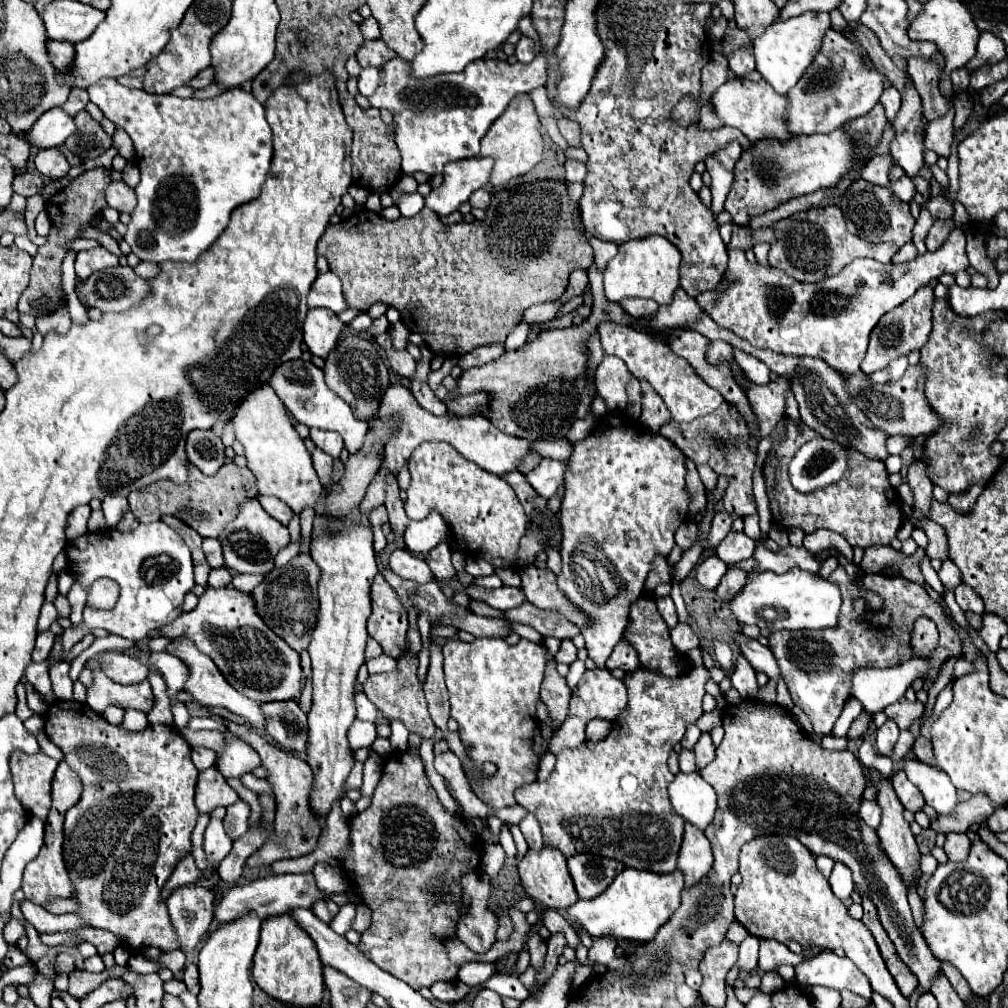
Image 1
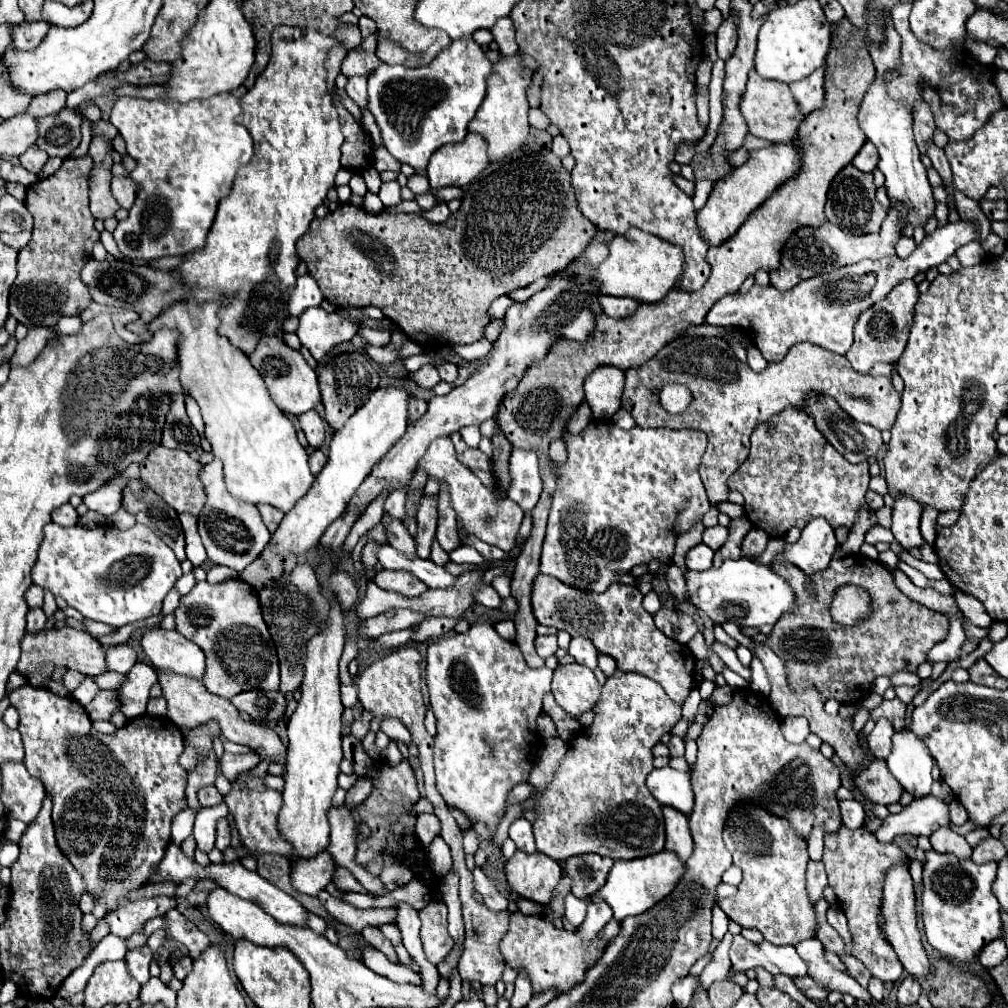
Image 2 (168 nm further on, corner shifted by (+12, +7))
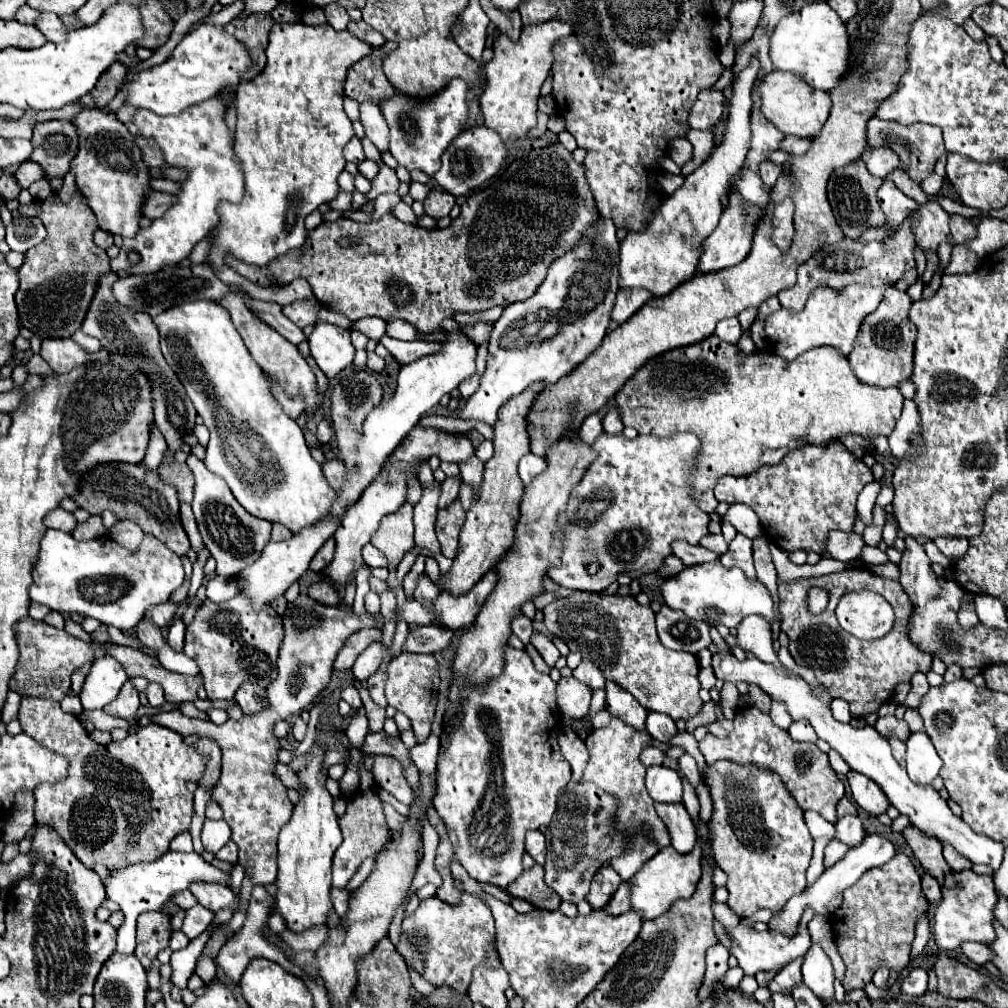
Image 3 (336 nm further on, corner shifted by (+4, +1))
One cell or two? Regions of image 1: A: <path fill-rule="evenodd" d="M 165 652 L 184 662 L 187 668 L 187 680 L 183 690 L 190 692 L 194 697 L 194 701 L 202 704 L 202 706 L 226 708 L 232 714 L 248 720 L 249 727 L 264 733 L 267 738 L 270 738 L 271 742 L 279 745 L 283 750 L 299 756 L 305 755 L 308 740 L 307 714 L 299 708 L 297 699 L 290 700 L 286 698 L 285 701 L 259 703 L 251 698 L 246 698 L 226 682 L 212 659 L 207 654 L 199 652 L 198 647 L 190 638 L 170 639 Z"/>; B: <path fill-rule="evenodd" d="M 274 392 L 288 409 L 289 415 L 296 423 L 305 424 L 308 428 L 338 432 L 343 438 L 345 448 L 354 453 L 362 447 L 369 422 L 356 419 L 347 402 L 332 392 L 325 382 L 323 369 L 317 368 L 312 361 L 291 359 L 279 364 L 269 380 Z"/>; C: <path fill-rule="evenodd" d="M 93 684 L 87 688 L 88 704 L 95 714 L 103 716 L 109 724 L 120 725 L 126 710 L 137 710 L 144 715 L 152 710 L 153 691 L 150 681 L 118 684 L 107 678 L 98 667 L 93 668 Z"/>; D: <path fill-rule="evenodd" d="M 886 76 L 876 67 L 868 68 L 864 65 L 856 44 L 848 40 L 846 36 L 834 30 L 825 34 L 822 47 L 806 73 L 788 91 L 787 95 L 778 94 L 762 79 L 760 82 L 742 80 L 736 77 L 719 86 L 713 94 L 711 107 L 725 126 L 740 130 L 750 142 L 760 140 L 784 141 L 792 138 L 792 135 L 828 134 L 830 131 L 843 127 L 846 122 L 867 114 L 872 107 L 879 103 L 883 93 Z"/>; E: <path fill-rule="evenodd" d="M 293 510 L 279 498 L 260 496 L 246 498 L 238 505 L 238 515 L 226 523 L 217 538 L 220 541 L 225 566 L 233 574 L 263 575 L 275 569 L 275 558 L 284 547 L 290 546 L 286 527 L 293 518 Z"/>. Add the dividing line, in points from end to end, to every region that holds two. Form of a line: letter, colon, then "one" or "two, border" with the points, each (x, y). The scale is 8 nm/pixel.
A: two, border (261, 703), (260, 711), (264, 723), (264, 732)
B: one
C: two, border (124, 711), (117, 705), (111, 704), (103, 714)
D: two, border (787, 95), (788, 105), (785, 123), (793, 134)
E: two, border (257, 498), (259, 504), (272, 517), (285, 526)

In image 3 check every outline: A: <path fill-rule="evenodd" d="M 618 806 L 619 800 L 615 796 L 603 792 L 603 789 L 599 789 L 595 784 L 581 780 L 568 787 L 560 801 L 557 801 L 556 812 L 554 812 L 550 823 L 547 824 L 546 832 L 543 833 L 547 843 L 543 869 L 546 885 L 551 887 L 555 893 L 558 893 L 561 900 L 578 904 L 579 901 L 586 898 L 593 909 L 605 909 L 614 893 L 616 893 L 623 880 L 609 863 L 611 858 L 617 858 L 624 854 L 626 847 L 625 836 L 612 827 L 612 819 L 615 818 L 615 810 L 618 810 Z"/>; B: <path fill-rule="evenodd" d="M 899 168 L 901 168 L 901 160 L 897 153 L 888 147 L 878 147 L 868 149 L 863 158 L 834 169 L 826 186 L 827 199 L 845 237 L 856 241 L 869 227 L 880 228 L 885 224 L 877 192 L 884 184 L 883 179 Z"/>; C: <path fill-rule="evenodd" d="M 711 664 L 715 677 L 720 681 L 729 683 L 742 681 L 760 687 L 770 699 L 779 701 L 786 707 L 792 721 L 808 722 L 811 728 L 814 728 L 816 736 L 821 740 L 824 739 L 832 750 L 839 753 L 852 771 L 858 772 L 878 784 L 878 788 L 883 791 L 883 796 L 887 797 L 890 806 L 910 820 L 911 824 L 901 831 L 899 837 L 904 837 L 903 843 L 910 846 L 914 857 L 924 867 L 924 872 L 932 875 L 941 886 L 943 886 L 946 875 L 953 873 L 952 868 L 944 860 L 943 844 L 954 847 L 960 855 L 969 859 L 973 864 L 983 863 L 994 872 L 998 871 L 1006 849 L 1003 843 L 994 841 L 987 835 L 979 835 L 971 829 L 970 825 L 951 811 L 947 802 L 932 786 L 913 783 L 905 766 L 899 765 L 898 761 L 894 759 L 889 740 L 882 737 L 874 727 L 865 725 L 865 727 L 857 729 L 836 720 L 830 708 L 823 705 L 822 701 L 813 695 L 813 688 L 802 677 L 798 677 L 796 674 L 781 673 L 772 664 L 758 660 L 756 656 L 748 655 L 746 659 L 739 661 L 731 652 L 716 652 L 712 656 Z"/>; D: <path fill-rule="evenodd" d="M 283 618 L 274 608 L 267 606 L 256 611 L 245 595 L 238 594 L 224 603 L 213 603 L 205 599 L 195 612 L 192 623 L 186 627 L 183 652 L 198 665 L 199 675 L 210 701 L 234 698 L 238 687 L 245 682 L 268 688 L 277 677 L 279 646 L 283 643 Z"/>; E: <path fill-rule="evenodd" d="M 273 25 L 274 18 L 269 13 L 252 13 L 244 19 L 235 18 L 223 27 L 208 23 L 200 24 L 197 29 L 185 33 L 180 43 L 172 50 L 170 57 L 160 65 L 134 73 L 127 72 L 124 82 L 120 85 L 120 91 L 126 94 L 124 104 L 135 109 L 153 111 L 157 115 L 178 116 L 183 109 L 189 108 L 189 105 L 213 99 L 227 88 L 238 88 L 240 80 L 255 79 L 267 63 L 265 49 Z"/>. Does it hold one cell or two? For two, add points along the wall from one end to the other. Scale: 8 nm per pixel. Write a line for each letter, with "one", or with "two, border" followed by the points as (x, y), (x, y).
A: two, border (608, 864), (603, 865), (594, 874), (585, 897)
B: two, border (863, 158), (867, 170), (882, 180)
C: two, border (910, 825), (932, 835), (943, 843)
D: one
E: two, border (223, 27), (227, 33), (242, 43), (249, 54), (250, 63), (243, 75), (244, 78)

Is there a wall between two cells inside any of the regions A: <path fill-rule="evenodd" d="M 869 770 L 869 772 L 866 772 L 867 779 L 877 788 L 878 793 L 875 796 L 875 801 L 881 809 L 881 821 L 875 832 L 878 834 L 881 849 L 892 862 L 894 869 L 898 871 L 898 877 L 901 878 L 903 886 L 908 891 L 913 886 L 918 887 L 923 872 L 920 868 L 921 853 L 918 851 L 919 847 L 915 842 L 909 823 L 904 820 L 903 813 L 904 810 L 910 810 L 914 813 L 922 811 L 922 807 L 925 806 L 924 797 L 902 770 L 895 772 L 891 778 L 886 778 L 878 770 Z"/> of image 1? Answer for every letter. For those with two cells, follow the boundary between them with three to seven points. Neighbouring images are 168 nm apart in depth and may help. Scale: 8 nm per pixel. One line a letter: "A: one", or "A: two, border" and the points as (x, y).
A: two, border (890, 778), (894, 793), (905, 809)

